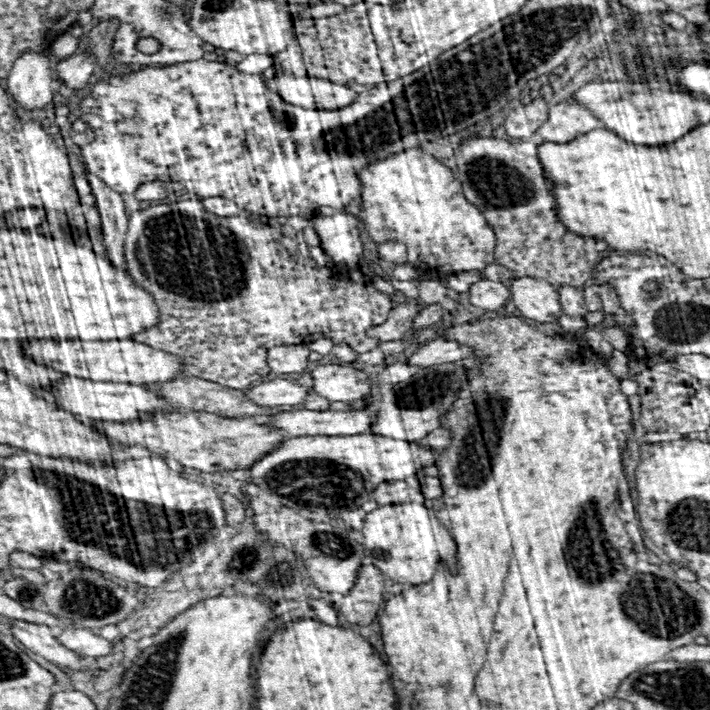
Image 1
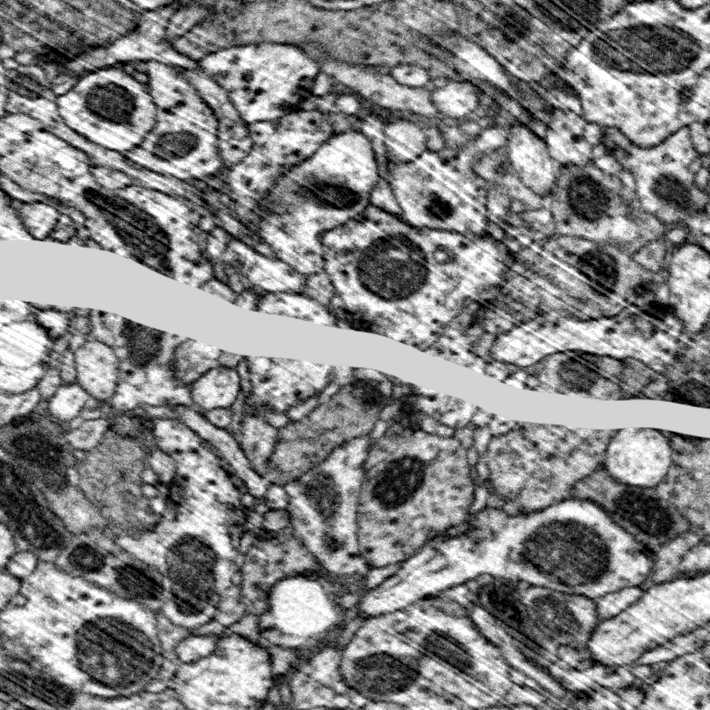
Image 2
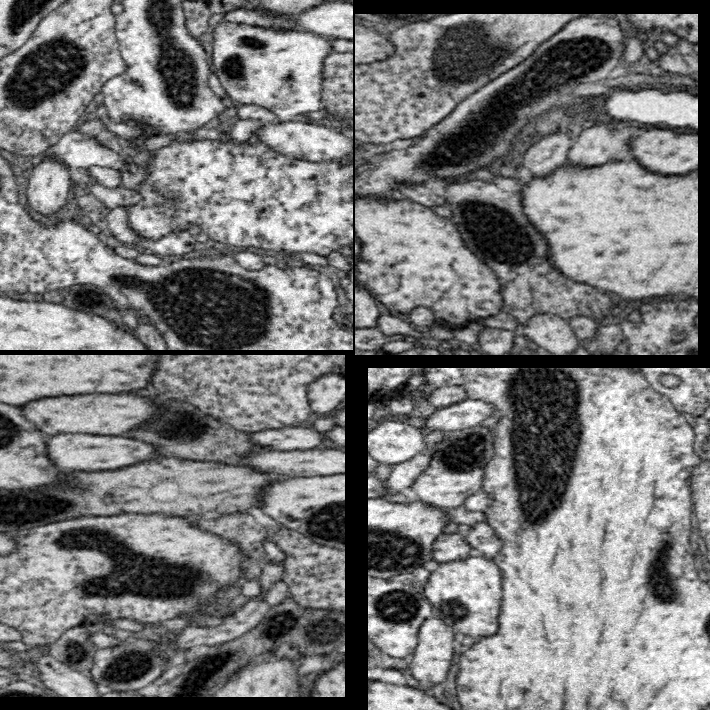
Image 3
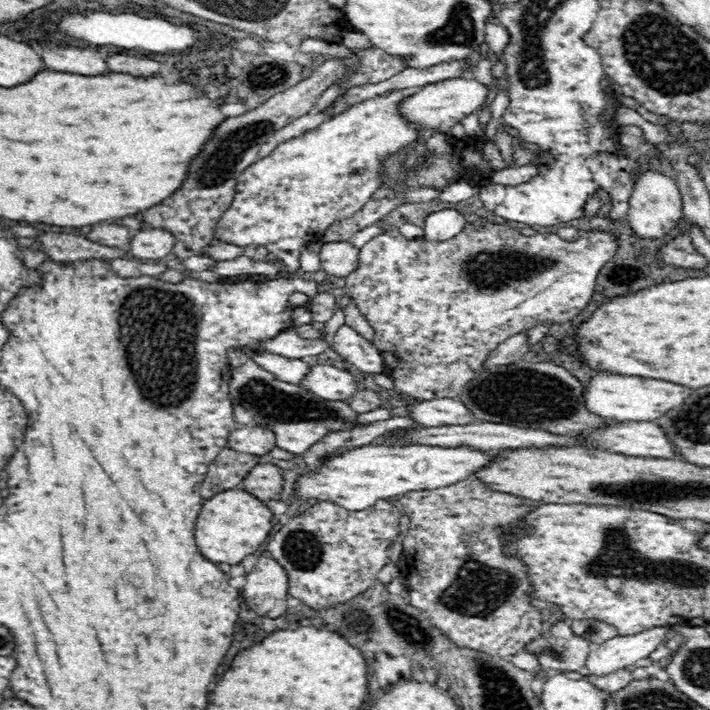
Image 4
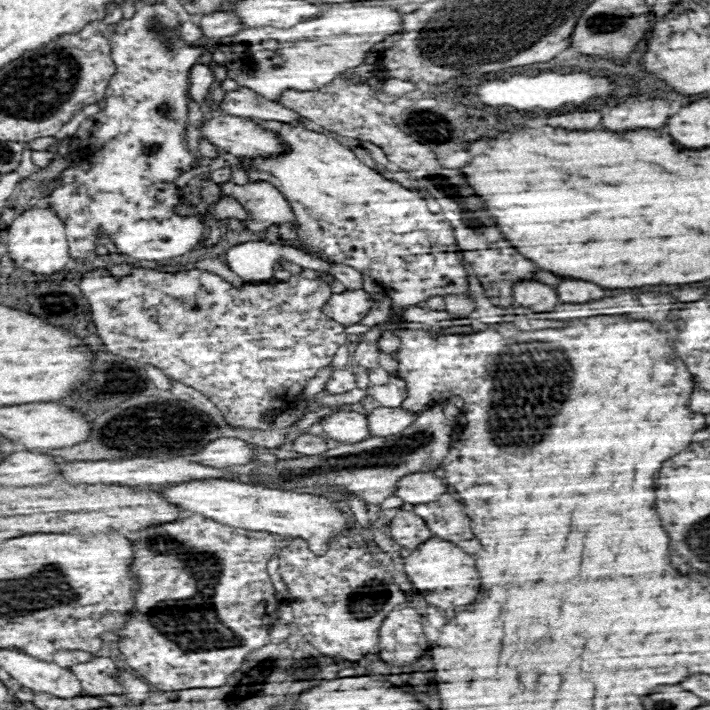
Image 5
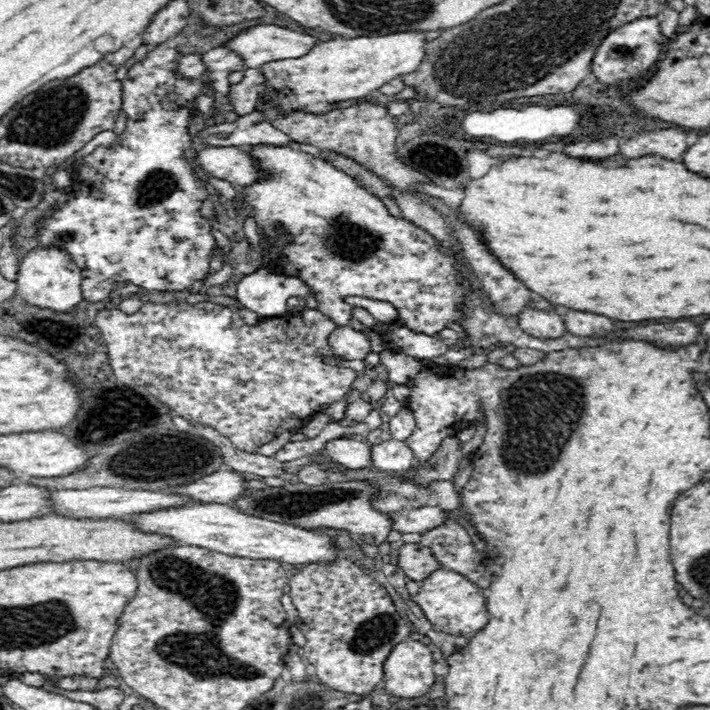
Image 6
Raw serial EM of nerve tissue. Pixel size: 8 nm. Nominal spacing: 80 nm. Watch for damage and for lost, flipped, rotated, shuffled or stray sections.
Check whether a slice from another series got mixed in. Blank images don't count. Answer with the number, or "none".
2

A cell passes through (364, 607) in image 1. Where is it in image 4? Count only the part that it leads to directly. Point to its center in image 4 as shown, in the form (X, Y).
(264, 590)

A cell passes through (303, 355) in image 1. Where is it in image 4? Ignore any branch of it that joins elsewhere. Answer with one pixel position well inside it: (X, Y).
(362, 356)

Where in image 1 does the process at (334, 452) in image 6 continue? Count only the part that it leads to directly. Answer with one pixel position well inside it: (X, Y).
(335, 382)

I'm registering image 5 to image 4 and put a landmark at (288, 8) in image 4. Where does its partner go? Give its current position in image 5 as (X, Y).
(419, 57)

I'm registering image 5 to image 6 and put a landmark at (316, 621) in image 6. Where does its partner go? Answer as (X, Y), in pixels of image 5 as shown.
(304, 589)

